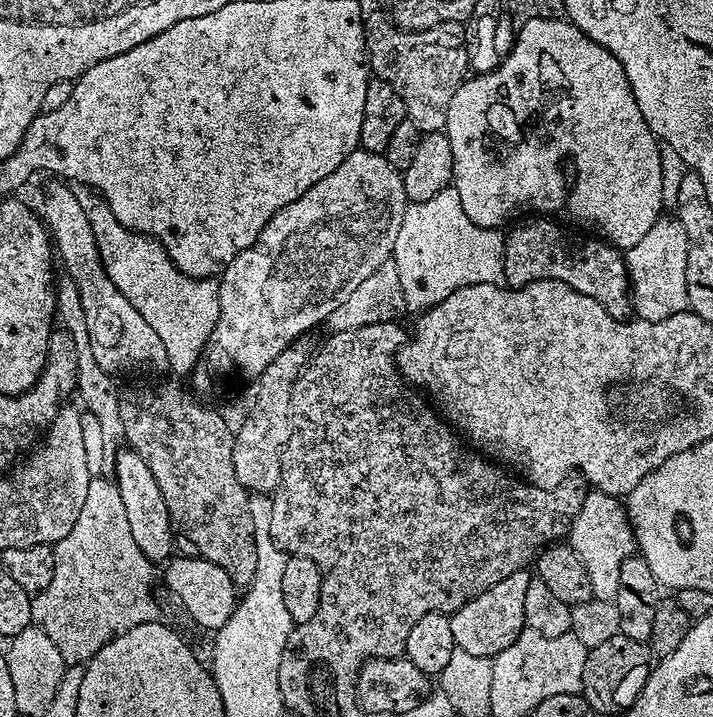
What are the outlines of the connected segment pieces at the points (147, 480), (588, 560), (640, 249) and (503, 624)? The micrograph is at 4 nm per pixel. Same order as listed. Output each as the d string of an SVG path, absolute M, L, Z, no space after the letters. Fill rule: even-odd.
M125 447L117 453L114 482L118 486L118 494L122 494L126 522L130 526L130 534L134 534L134 542L138 542L138 550L142 550L142 554L146 554L150 561L167 561L174 552L172 515L168 513L166 498L162 498L162 490L158 490L158 482L154 482L150 468L146 466L146 462L142 462L142 458L133 448Z
M585 491L582 508L578 510L572 523L570 545L580 556L581 562L587 565L590 573L618 574L622 562L634 552L632 524L628 520L627 507L611 492Z
M661 218L650 226L638 246L627 249L628 282L632 294L633 313L641 320L665 320L679 312L689 311L686 258L688 239L682 222L675 218Z
M527 571L510 574L510 578L502 578L490 590L482 590L478 598L466 602L450 616L450 630L454 634L456 647L466 650L466 654L478 654L493 658L514 643L525 628L525 595L533 577Z

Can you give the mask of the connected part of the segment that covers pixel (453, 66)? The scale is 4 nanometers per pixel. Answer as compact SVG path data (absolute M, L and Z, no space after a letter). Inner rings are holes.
M369 11L364 17L364 41L368 51L368 66L371 75L382 82L390 82L394 86L398 98L402 98L404 115L420 131L443 132L448 127L448 107L454 94L466 79L469 71L468 46L466 43L466 28L463 23L443 24L434 26L434 30L407 32L397 28L387 15Z

